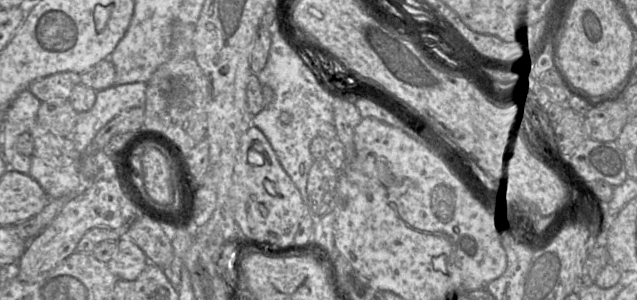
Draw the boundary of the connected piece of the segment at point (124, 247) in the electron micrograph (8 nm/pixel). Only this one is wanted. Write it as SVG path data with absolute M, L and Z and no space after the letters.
M119 239L108 267L119 280L133 281L145 270L148 259L143 250L129 239Z

